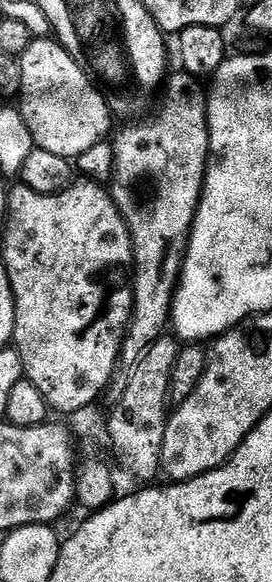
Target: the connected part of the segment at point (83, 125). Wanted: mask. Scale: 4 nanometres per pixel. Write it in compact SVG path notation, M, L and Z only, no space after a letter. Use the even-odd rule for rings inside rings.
M34 37L31 48L19 56L23 68L21 88L25 98L24 117L36 145L47 152L55 152L55 156L76 160L87 148L106 141L111 102L106 95L105 98L101 95L102 87L94 81L90 71L68 53L72 54L52 37Z

